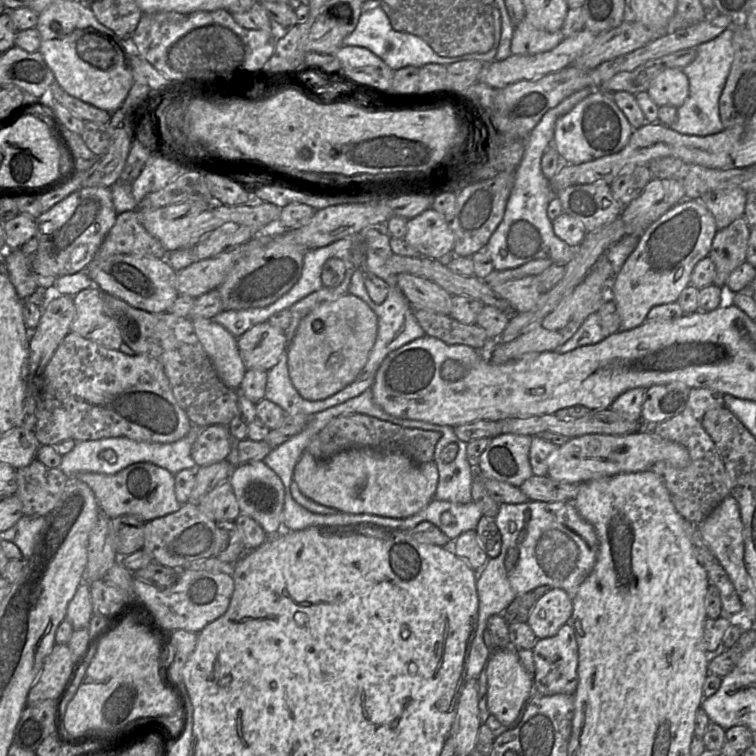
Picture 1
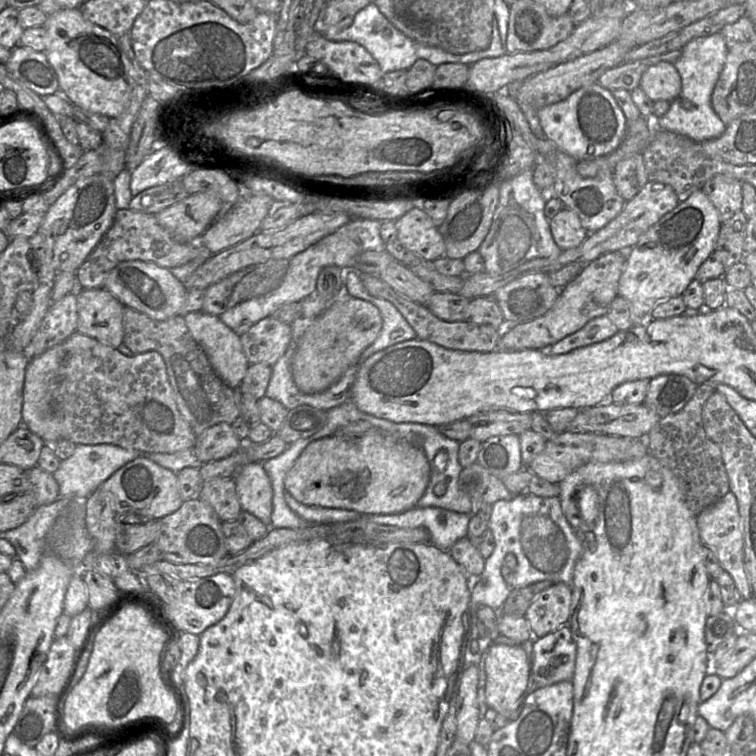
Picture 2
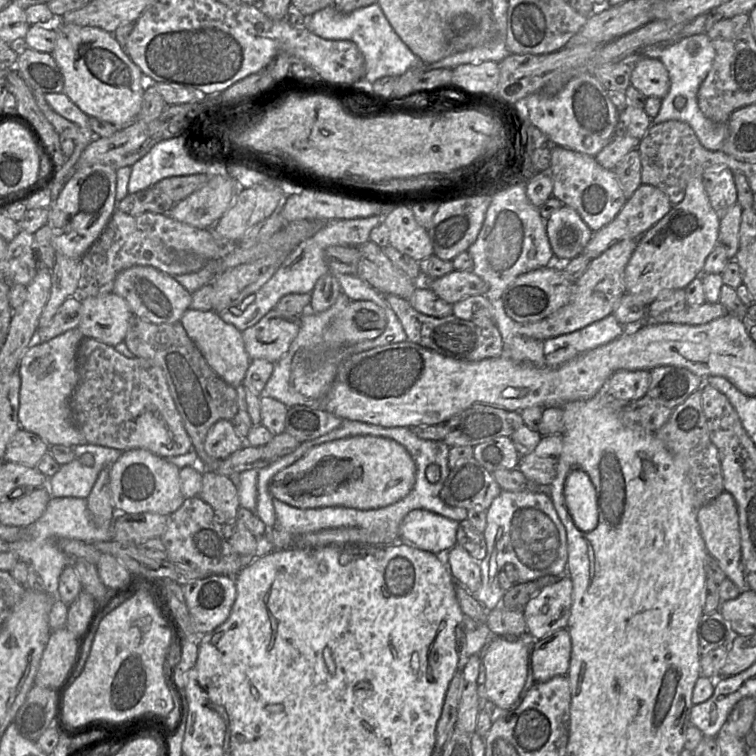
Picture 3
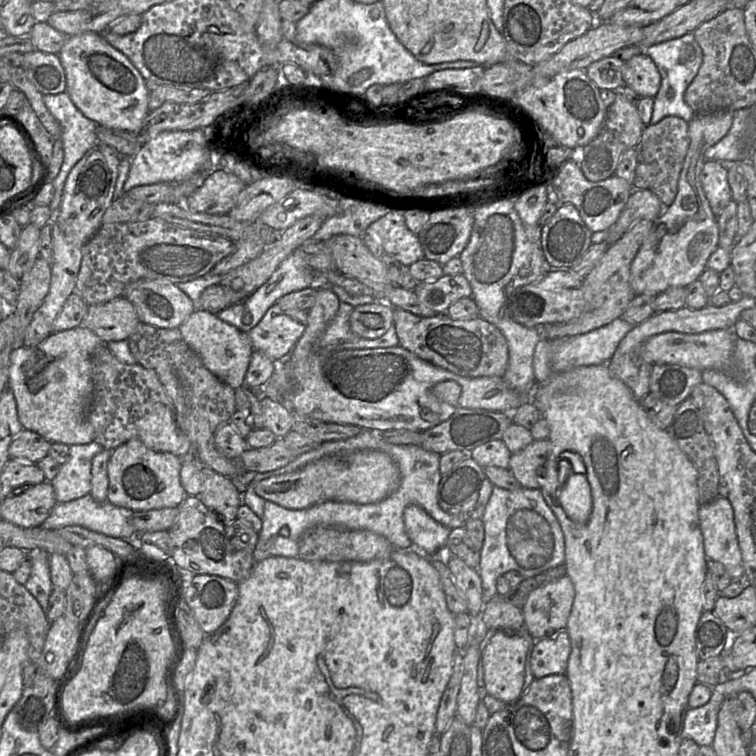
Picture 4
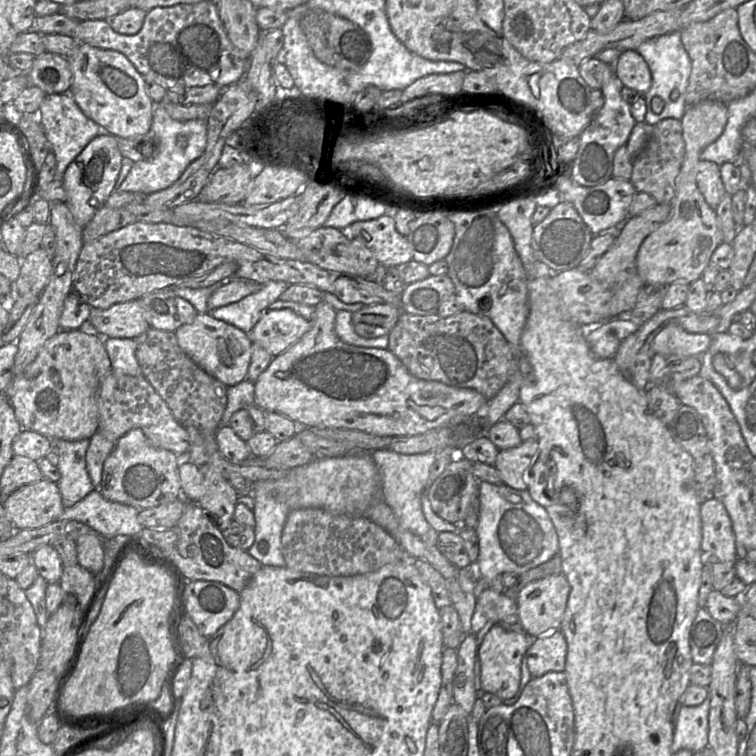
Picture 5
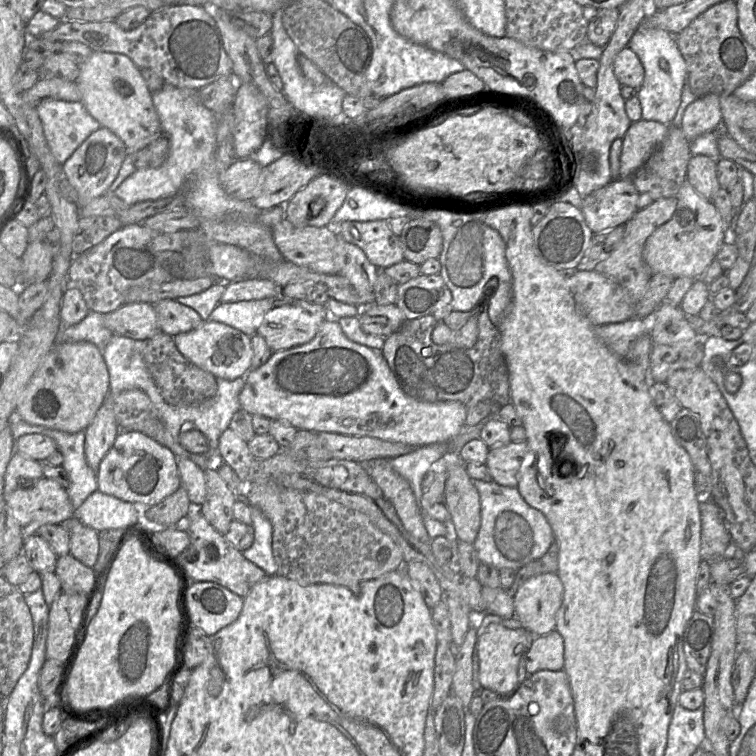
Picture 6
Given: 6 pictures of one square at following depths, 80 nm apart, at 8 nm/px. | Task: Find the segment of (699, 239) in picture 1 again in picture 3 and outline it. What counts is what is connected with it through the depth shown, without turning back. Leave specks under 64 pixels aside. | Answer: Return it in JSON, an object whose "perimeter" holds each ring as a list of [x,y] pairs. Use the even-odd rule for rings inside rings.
{"perimeter":[[[694,175],[686,186],[685,197],[646,231],[624,270],[626,293],[641,297],[649,306],[663,290],[685,289],[703,273],[707,257],[717,246],[720,219],[703,186],[703,176]]]}

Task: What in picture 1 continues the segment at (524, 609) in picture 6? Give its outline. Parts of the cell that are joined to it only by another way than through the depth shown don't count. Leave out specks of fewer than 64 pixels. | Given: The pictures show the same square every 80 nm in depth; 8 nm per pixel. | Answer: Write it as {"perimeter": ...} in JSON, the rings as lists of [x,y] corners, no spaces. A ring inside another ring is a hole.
{"perimeter":[[[551,588],[535,604],[527,624],[538,639],[552,637],[568,623],[573,613],[573,602],[561,588]]]}

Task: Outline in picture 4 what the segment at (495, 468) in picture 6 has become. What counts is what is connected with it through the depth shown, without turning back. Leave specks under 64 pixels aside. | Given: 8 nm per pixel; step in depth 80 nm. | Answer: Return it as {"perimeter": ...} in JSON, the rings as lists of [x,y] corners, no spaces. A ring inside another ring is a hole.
{"perimeter":[[[548,439],[534,440],[523,450],[511,455],[508,469],[519,481],[521,487],[540,488],[538,476],[547,460],[549,450]]]}

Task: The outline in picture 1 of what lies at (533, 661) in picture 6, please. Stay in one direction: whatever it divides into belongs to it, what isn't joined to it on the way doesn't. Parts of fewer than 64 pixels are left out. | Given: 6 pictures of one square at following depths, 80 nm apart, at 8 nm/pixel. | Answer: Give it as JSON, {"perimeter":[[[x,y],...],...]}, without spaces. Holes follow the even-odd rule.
{"perimeter":[[[566,623],[556,635],[537,639],[532,651],[535,664],[534,694],[542,696],[573,695],[578,684],[578,646],[573,626]]]}

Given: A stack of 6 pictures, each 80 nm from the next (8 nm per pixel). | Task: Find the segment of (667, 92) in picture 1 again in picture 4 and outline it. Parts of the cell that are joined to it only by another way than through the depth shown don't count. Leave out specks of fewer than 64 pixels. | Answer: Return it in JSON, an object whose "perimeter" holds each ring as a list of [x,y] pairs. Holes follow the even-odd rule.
{"perimeter":[[[643,51],[625,61],[622,77],[626,86],[641,97],[654,98],[661,85],[661,75],[654,61]]]}

